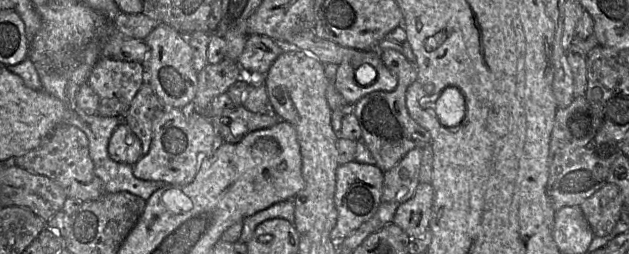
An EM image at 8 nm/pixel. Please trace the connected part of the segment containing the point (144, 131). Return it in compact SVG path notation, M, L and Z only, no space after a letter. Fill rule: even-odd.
M145 81L134 97L129 109L122 116L132 132L140 139L142 155L146 155L152 143L153 122L166 109L152 86Z

